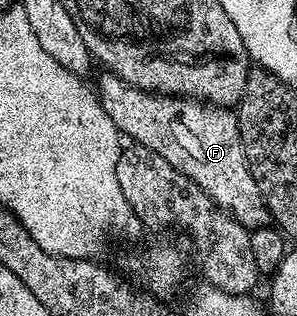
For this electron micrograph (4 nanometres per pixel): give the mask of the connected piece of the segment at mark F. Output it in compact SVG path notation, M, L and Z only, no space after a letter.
M103 73L97 84L97 92L101 105L105 109L105 113L109 113L109 121L113 121L113 125L119 130L120 136L126 137L131 143L139 143L145 149L153 149L153 153L161 153L161 157L165 157L165 161L169 161L169 165L173 165L173 169L177 169L181 173L185 173L185 177L189 177L201 189L205 189L205 193L209 196L219 210L226 211L227 214L241 224L242 227L254 229L256 227L265 227L272 222L269 209L265 205L265 201L261 197L261 189L257 189L257 181L253 181L253 173L249 173L249 161L245 157L245 149L241 141L241 133L239 132L239 116L230 107L217 107L209 103L202 102L197 99L185 99L178 95L157 95L153 91L142 91L136 87L129 87L125 81L121 81L121 77L110 73Z

